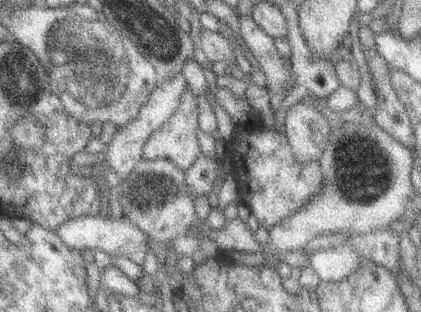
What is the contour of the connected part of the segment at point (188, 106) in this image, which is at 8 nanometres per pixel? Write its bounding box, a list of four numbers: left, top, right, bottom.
[141,89,200,174]

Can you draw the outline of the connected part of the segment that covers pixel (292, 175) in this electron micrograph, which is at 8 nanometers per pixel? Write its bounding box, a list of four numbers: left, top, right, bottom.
[226,124,322,230]

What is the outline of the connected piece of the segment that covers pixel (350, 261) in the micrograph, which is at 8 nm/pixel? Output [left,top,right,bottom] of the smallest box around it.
[308,242,363,282]

